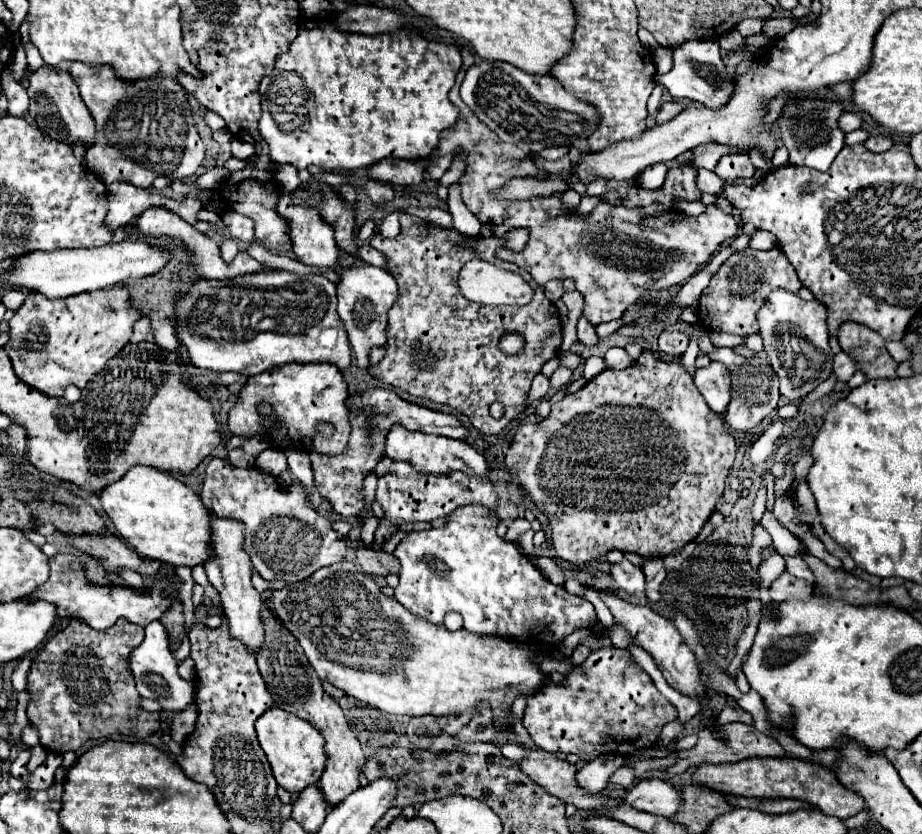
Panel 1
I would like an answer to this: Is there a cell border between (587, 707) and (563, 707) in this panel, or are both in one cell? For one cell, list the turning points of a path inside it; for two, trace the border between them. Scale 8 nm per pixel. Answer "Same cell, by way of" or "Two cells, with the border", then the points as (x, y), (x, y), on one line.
Same cell, by way of (569, 707), (563, 699), (560, 707)

